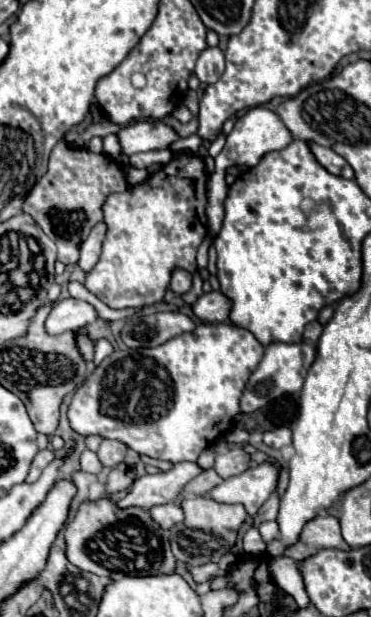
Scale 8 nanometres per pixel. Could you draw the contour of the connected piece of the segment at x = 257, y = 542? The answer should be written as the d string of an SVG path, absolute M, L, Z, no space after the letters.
M251 527L245 533L245 537L243 537L243 549L247 553L251 553L251 555L263 555L267 551L267 547L265 547L265 543L263 543L263 539L261 539L261 535L259 535L259 531L255 527Z

